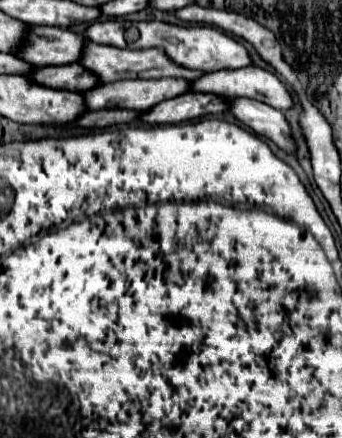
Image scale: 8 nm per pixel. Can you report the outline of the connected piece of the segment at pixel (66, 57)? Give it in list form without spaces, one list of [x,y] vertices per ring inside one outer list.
[[[32,26],[20,58],[34,66],[74,64],[82,56],[86,38],[54,26]]]

